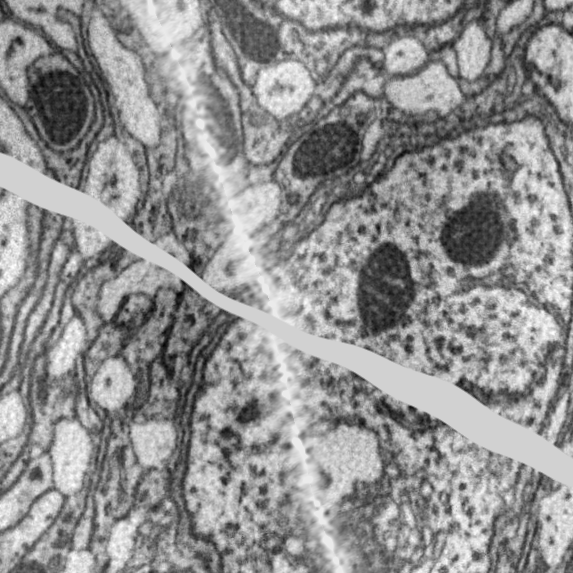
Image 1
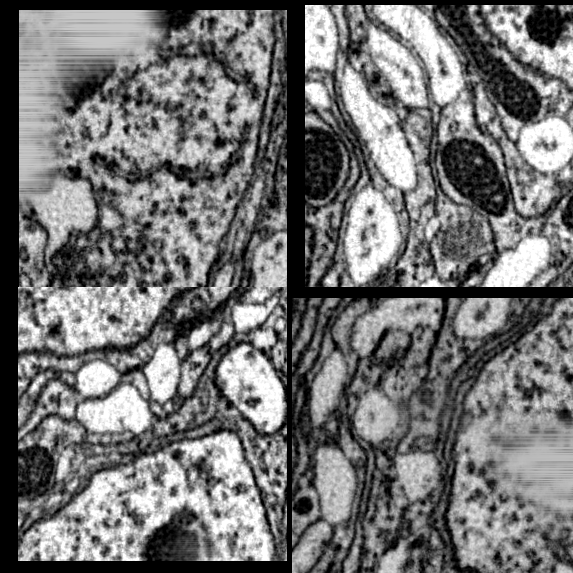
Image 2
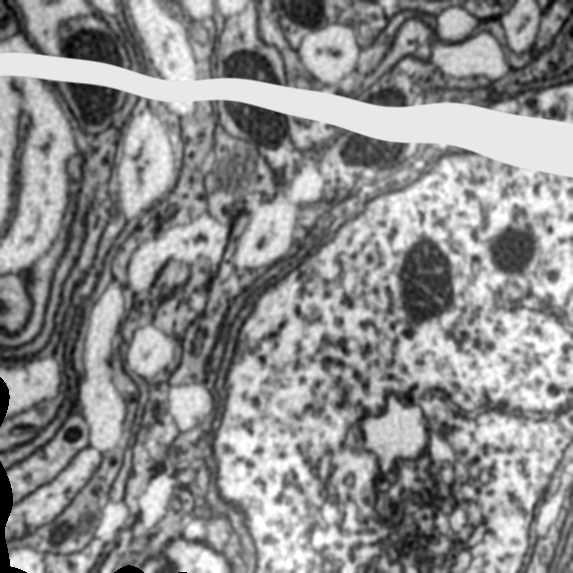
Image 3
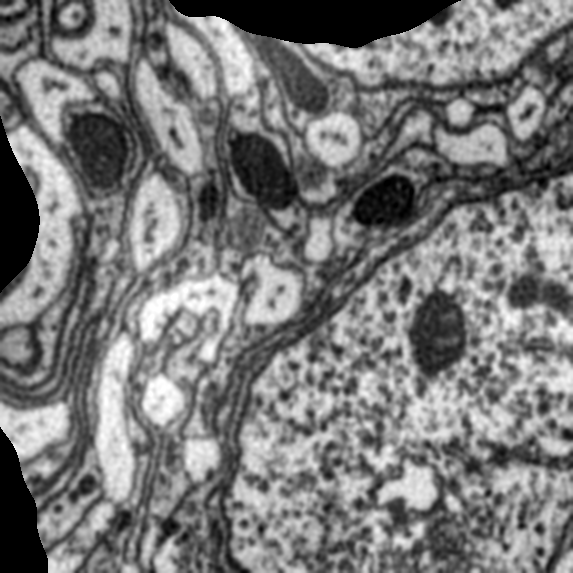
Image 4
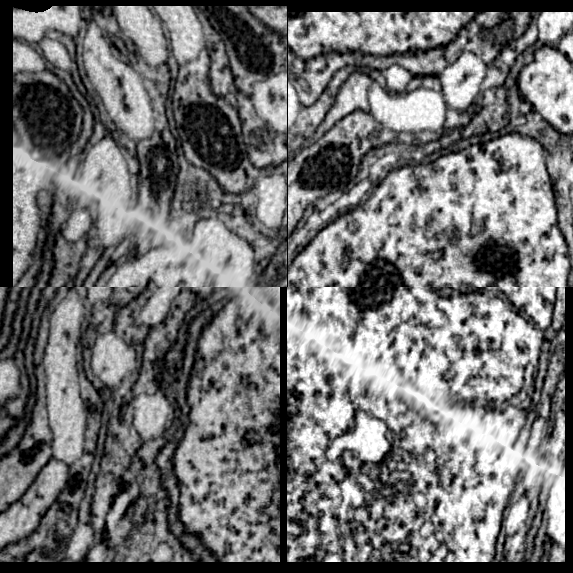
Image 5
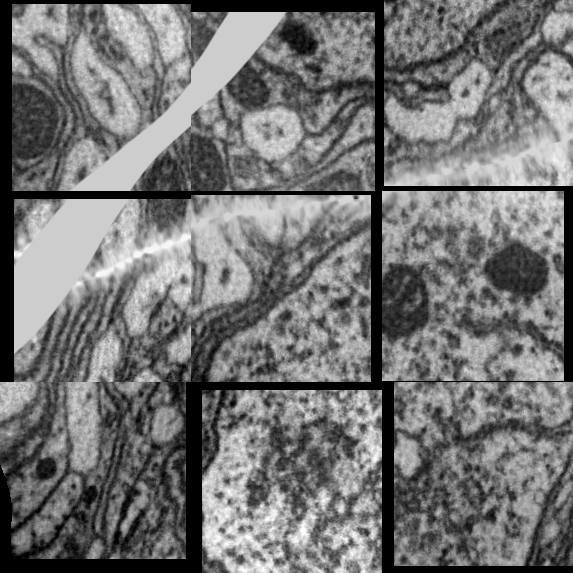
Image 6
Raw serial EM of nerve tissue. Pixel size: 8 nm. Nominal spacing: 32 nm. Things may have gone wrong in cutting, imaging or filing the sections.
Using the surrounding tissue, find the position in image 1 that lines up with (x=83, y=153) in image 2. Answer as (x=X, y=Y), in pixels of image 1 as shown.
(x=370, y=403)

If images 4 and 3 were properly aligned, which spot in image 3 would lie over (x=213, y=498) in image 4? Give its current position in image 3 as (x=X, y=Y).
(x=199, y=441)

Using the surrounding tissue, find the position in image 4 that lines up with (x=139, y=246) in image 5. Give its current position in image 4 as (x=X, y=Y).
(x=170, y=273)

